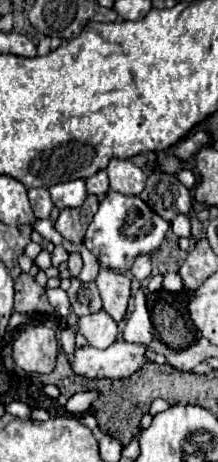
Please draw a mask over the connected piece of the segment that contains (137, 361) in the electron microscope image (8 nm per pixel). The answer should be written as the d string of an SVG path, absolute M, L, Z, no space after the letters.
M124 340L98 350L76 348L72 370L86 378L128 378L146 364L148 344L128 344Z

